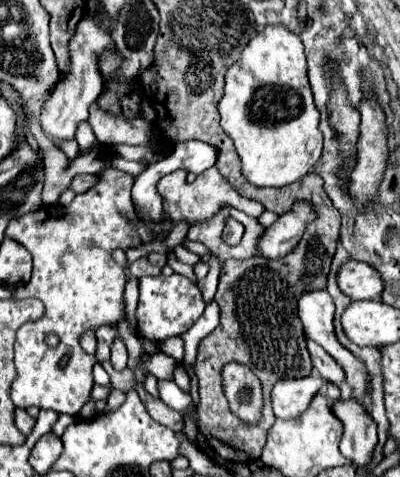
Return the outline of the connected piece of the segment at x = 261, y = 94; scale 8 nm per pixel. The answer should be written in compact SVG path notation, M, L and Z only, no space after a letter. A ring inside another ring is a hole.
M268 25L264 27L260 33L256 33L250 43L246 45L246 49L242 51L242 57L236 61L236 65L232 65L228 71L226 71L226 87L224 87L224 95L222 99L218 101L218 111L220 111L220 125L224 129L224 133L232 139L234 147L236 147L236 153L240 157L240 163L242 163L242 175L256 187L284 187L284 185L290 185L294 183L296 179L308 175L312 171L312 167L316 165L316 161L320 159L320 153L322 153L322 133L318 131L318 121L320 121L320 113L316 111L316 105L314 105L314 99L312 99L312 89L310 89L310 83L308 83L308 75L306 75L306 57L304 57L304 45L300 43L300 37L290 33L288 29L280 27L280 25Z

